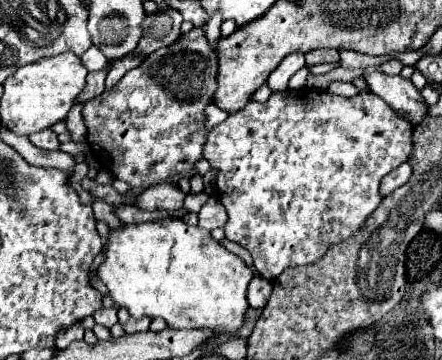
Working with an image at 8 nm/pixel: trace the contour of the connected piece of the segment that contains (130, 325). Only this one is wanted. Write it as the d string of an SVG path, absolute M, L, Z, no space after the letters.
M119 309L119 323L123 325L123 329L127 333L135 333L135 331L145 331L149 325L149 319L143 321L135 321L133 317L129 317L129 313L125 309Z

